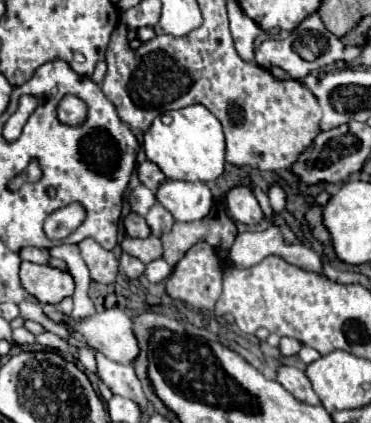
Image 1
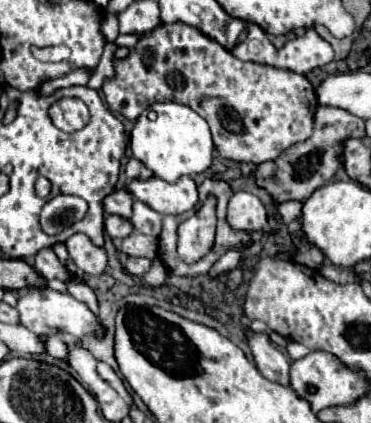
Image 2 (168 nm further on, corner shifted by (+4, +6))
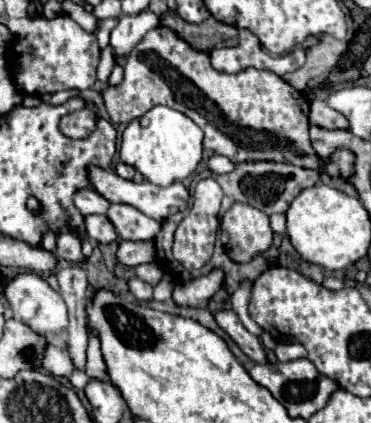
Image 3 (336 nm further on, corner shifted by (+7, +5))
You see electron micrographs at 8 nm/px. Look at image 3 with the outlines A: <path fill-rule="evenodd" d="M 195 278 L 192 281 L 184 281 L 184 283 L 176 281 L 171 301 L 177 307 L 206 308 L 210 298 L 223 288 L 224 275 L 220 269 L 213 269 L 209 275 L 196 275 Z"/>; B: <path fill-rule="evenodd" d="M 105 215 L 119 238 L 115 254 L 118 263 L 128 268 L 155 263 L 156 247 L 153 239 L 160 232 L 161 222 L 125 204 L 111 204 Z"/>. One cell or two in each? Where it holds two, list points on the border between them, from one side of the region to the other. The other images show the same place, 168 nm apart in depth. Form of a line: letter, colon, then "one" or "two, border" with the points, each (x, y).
A: one
B: two, border (152, 240), (121, 239), (119, 241)

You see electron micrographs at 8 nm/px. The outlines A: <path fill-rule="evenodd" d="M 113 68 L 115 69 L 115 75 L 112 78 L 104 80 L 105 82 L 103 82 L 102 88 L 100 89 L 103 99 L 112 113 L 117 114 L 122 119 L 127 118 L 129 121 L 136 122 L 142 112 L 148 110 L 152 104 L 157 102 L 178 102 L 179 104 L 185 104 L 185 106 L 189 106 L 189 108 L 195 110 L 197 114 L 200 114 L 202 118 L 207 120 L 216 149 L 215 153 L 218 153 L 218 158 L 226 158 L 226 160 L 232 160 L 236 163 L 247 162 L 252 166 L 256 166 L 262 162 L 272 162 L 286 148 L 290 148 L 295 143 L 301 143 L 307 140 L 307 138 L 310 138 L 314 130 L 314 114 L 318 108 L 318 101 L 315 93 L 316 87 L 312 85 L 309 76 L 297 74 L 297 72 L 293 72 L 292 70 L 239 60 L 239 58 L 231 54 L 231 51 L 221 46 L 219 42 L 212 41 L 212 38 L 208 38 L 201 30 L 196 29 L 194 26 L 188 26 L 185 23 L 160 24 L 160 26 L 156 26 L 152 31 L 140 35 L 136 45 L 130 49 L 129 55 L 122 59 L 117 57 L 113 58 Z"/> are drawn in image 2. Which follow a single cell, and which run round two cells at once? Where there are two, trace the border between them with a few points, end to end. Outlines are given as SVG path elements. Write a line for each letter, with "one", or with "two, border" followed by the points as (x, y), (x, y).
A: one

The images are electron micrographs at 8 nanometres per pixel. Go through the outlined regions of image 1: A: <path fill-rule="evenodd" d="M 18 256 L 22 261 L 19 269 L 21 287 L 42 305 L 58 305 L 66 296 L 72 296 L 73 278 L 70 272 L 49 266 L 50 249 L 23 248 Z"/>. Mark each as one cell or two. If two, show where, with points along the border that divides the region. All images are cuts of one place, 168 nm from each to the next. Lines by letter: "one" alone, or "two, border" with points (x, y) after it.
A: two, border (22, 261), (31, 261), (48, 266)

